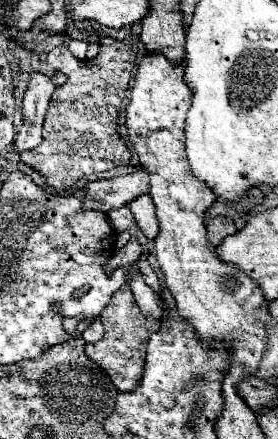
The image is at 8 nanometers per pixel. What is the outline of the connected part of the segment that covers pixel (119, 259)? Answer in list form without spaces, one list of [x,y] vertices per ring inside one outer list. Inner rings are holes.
[[[130,238],[130,242],[124,246],[124,248],[120,248],[110,260],[108,260],[108,264],[104,266],[104,272],[114,272],[116,268],[122,268],[124,264],[134,264],[138,258],[140,258],[140,254],[142,254],[142,246],[140,246],[140,242],[136,240],[136,238]]]

